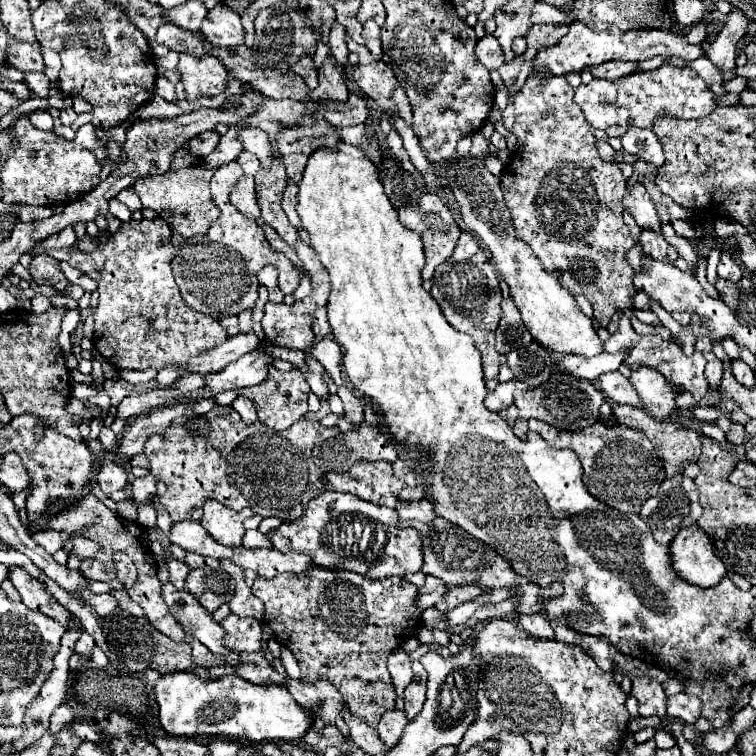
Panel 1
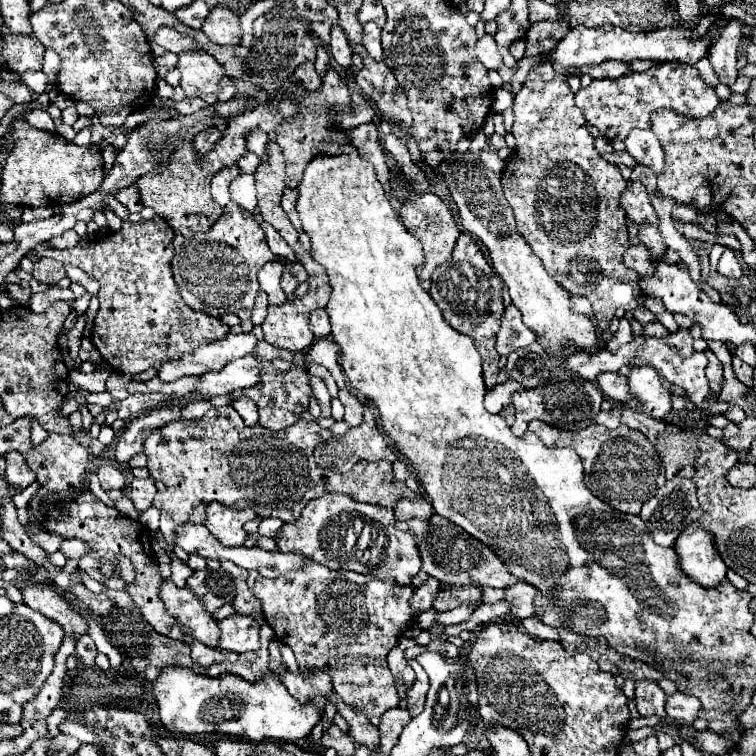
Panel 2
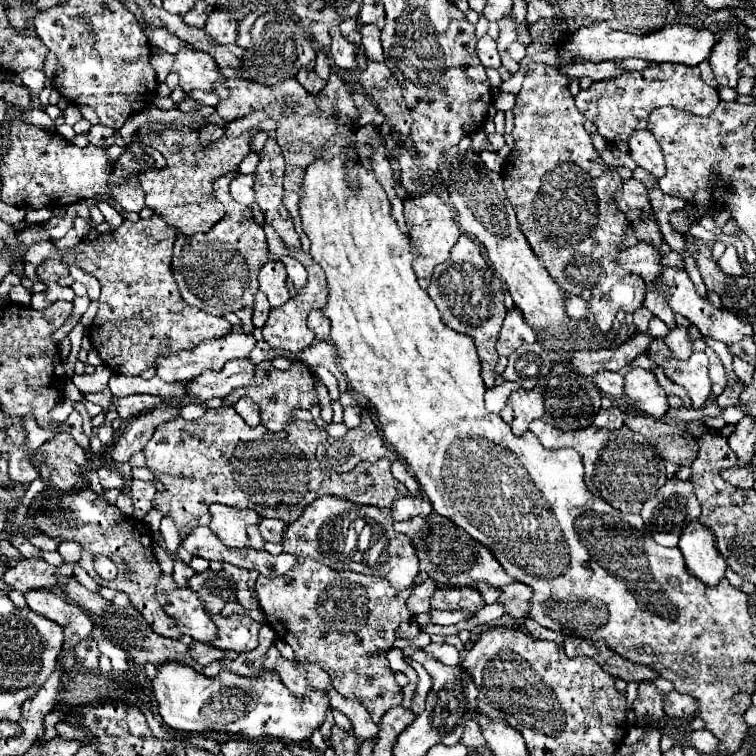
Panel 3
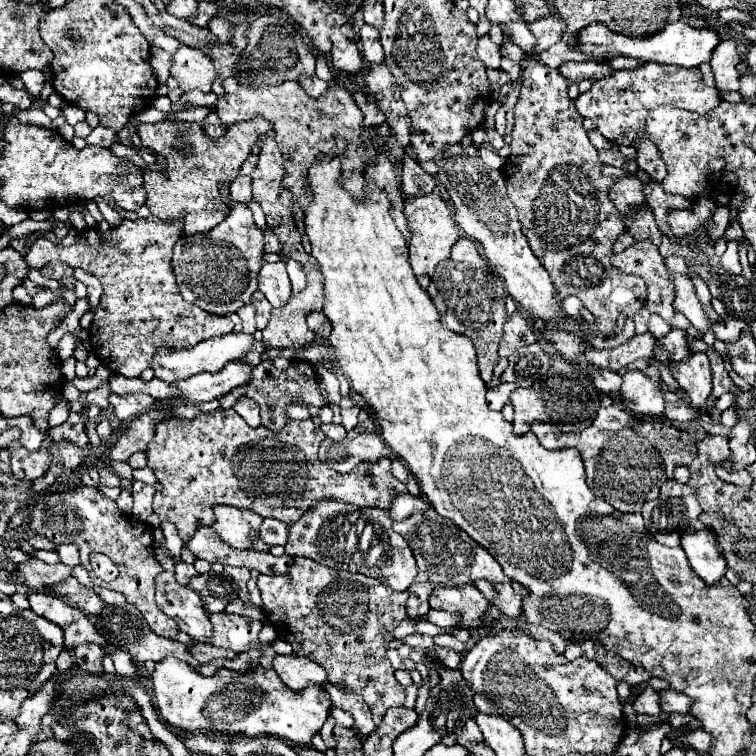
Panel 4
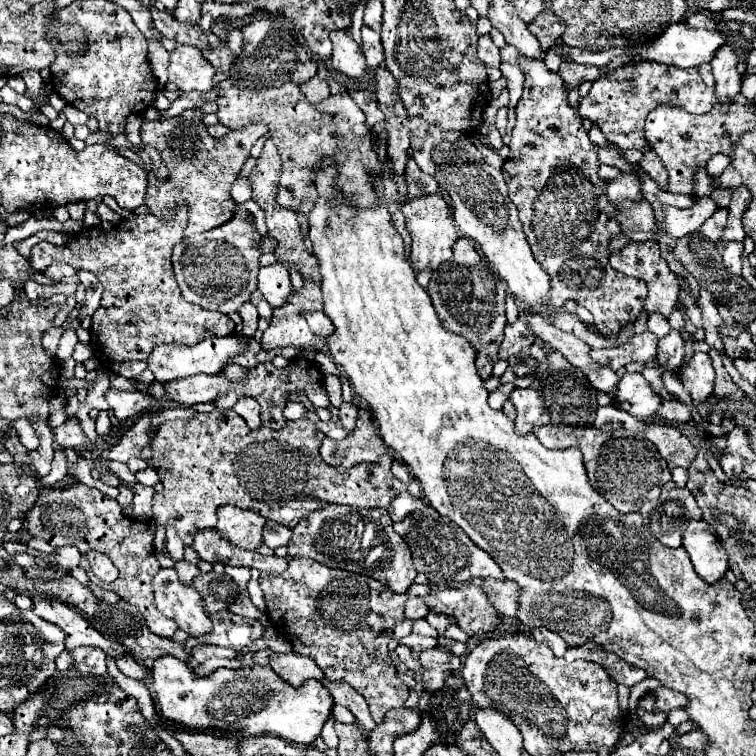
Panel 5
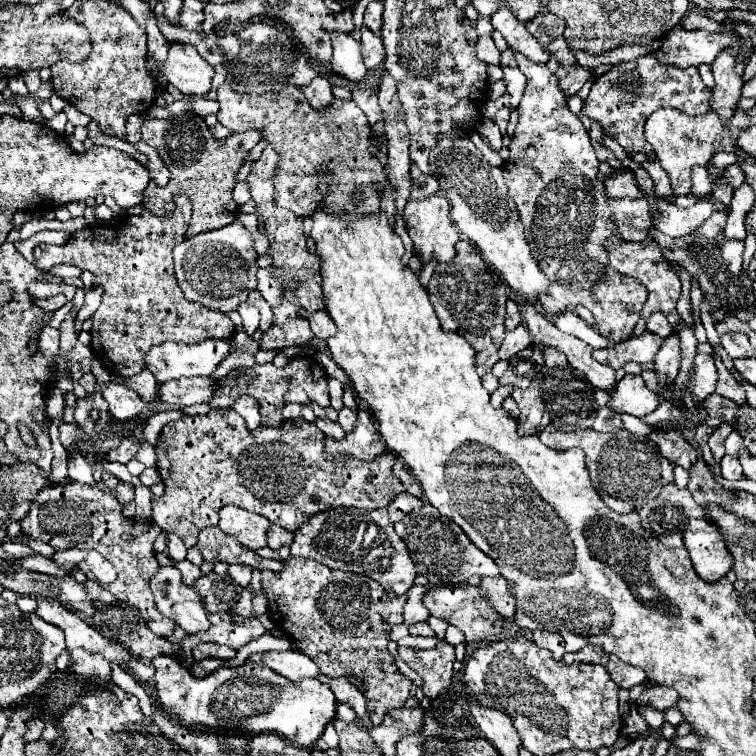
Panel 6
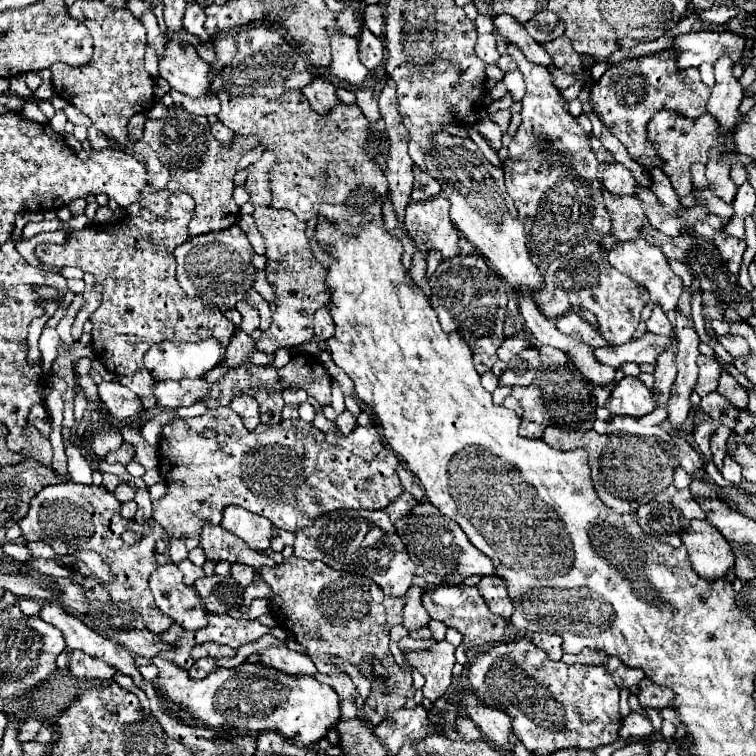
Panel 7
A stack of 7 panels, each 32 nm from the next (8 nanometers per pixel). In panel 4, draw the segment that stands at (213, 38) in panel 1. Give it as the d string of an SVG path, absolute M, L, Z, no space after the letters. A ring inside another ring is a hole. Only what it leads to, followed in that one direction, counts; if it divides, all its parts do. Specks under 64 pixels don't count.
M216 16L216 18L210 20L210 28L208 30L224 44L224 42L230 42L230 36L232 36L234 26L224 16Z

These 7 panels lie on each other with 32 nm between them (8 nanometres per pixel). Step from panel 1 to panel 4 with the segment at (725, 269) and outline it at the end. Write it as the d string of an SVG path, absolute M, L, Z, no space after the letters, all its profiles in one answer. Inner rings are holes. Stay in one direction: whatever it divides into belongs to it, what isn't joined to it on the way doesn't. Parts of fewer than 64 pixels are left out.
M728 242L728 248L726 248L726 252L722 254L722 266L724 266L730 274L742 274L740 258L738 258L738 244L736 244L736 242Z

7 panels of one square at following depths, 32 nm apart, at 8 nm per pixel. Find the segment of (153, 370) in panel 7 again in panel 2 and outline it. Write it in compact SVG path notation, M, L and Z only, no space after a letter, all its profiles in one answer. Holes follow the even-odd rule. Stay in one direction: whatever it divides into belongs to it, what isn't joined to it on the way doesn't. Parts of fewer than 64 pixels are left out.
M228 334L220 342L202 344L194 354L184 354L178 360L166 360L158 368L162 382L174 382L182 376L200 376L208 370L220 370L226 362L246 356L256 346L256 336L250 334Z

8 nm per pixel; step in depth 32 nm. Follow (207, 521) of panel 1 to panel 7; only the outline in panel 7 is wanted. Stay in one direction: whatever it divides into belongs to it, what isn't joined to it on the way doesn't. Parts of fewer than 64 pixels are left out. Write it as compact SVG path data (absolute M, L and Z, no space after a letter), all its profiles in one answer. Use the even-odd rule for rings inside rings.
M228 506L224 510L222 526L242 538L254 550L268 550L272 538L276 536L274 524L254 512L240 506Z

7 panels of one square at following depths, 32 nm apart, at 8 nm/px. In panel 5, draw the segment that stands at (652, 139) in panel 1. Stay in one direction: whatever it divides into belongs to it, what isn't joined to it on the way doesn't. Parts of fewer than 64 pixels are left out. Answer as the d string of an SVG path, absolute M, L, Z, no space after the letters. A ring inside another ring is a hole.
M646 150L644 158L642 158L642 162L638 166L648 172L648 176L658 184L658 188L662 192L668 192L668 172L662 166L662 162L658 160L658 156L656 156L654 150Z

